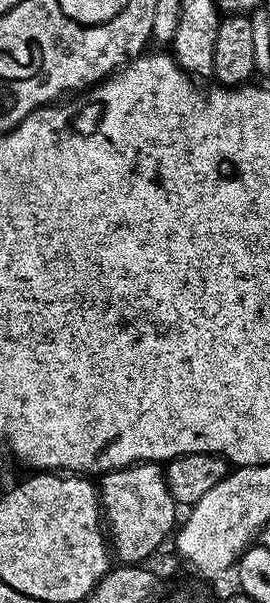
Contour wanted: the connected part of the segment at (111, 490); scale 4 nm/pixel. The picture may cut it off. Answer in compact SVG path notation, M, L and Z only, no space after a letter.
M138 463L126 465L124 469L112 469L100 478L99 496L103 525L112 552L118 562L126 565L148 562L148 557L168 537L170 540L178 524L179 506L167 487L165 471L160 464Z

